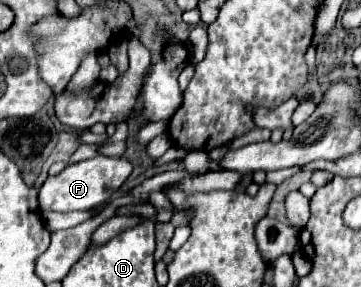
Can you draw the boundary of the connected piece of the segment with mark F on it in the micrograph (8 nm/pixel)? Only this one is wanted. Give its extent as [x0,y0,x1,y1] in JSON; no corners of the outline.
[38,158,132,212]

